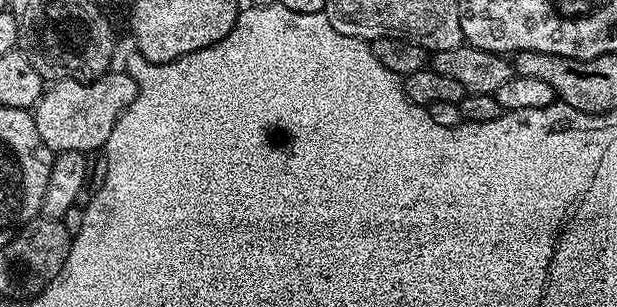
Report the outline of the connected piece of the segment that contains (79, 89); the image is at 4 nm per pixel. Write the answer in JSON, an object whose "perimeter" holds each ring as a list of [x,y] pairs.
{"perimeter":[[[113,69],[98,79],[80,83],[78,79],[58,79],[44,88],[41,99],[36,105],[33,120],[47,145],[55,153],[58,151],[84,151],[97,153],[102,150],[115,129],[122,113],[135,101],[137,86],[124,70]]]}

